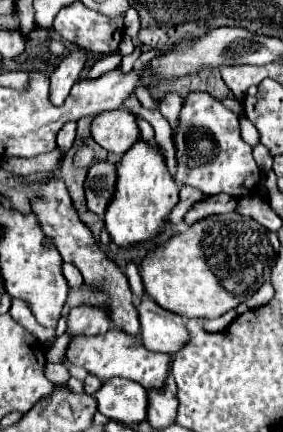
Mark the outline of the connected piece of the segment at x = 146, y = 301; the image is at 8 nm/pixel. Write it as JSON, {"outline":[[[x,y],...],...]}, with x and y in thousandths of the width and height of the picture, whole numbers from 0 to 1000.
{"outline":[[[509,678],[509,688],[481,697],[481,720],[495,738],[502,799],[523,813],[615,822],[664,789],[643,734],[572,715],[530,683]]]}

